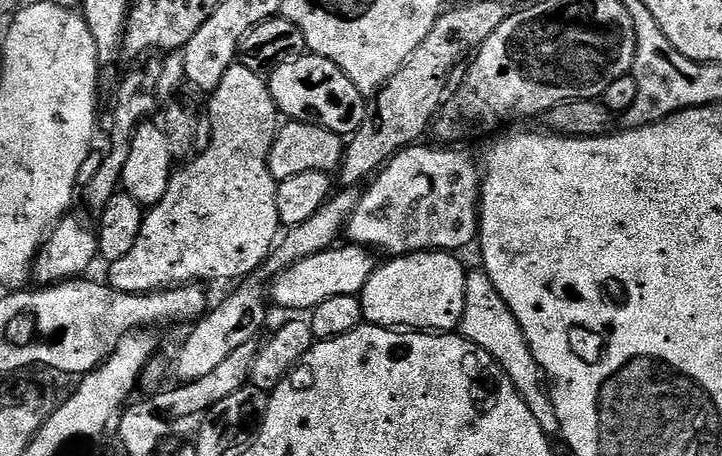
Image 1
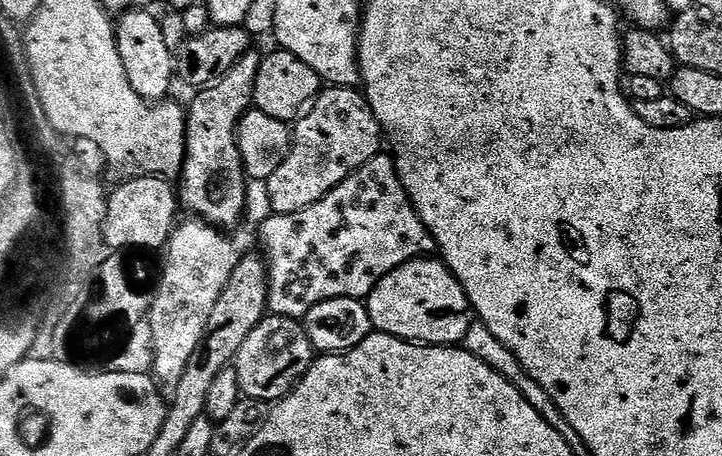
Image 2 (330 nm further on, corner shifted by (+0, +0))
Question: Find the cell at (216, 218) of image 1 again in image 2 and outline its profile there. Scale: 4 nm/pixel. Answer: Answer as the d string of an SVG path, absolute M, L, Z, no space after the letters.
M249 50L242 58L238 58L235 66L215 84L209 84L207 88L199 89L192 100L192 105L187 105L186 115L186 146L184 147L184 166L182 175L178 180L178 200L181 205L189 208L193 217L207 220L209 224L221 229L229 230L244 216L244 203L248 200L248 188L244 163L240 157L240 151L236 145L236 131L240 120L253 107L254 86L256 75L260 69L261 53Z

